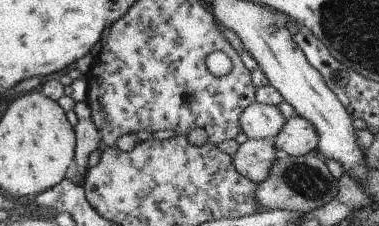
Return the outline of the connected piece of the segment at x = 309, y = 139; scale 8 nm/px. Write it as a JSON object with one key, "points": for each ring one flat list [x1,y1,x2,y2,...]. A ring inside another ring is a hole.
{"points":[[297,115,286,120,286,124,274,139,274,146,277,151,292,157,316,153,318,134,308,120]]}

